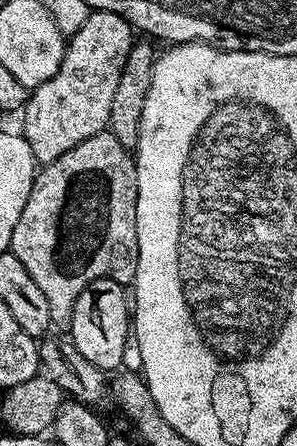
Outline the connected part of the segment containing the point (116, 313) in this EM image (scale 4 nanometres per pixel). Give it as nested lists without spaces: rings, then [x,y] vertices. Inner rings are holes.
[[[116,278],[96,279],[75,301],[73,317],[67,328],[68,338],[95,365],[112,373],[125,359],[125,346],[131,343],[131,299]]]

